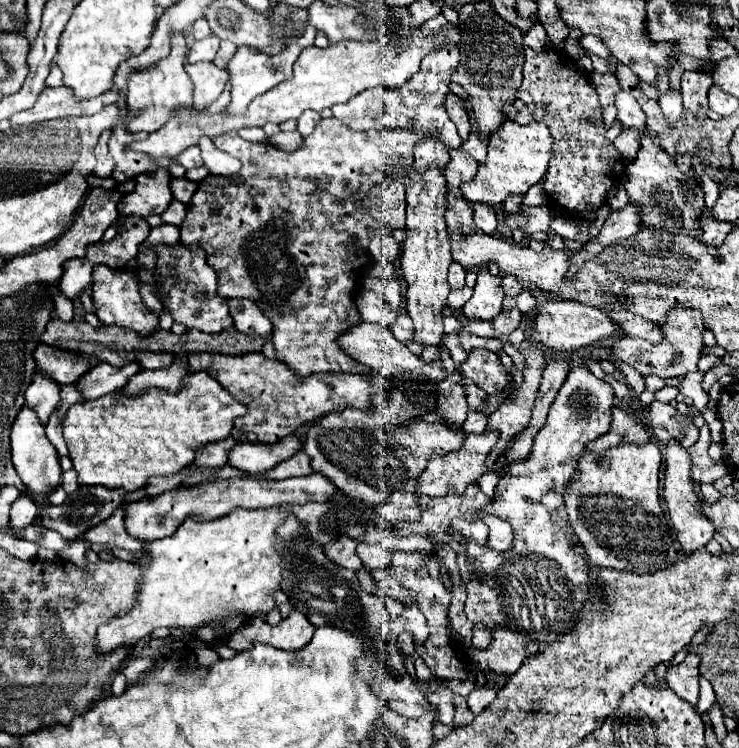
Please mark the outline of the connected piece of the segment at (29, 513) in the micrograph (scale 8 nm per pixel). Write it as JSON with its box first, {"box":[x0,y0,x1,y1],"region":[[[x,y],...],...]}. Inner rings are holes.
{"box":[10,496,38,532],"region":[[[20,496],[10,510],[10,524],[14,526],[16,532],[24,530],[28,524],[34,524],[38,518],[38,506],[30,496]]]}

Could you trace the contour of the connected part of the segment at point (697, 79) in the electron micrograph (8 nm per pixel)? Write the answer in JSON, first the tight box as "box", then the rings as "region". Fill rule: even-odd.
{"box":[680,72,712,114],"region":[[[684,72],[680,86],[684,108],[696,114],[706,114],[710,86],[712,86],[712,76],[708,72]]]}

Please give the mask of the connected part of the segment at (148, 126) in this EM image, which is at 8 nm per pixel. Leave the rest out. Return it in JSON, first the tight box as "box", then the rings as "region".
{"box":[126,32,192,133],"region":[[[172,32],[170,36],[170,54],[150,68],[134,70],[128,78],[126,102],[129,114],[128,129],[132,132],[152,133],[158,130],[164,122],[168,122],[174,106],[190,106],[192,104],[192,80],[184,70],[186,60],[186,40],[182,32]]]}

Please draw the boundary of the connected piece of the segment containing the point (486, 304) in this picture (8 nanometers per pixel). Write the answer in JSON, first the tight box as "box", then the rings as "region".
{"box":[462,268,504,320],"region":[[[482,268],[478,272],[478,280],[474,286],[474,296],[464,304],[462,314],[466,314],[468,320],[492,320],[500,314],[504,300],[502,290],[502,276],[492,276],[488,268]]]}

